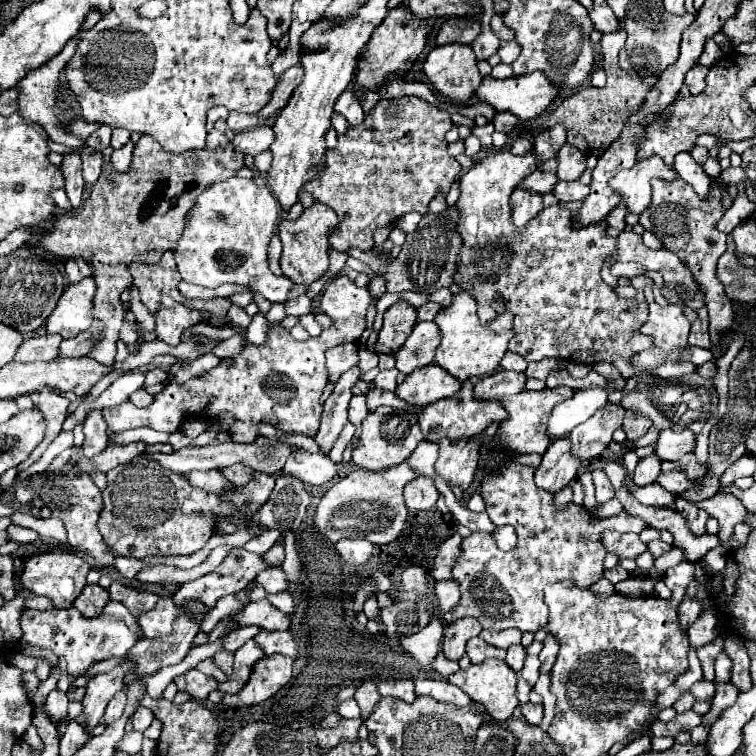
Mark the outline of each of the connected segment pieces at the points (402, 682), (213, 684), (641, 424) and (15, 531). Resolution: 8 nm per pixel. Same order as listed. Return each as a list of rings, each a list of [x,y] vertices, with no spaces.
[[[382,679],[378,681],[378,689],[382,695],[392,695],[404,699],[406,703],[412,703],[416,699],[414,679]]]
[[[190,669],[184,675],[178,675],[174,679],[174,683],[178,685],[180,691],[190,693],[190,697],[196,699],[196,701],[206,699],[208,693],[218,687],[218,681],[214,677],[208,677],[208,675],[200,673],[200,671],[196,671],[196,669]]]
[[[626,411],[626,417],[624,417],[624,425],[622,429],[626,431],[628,439],[638,439],[642,437],[646,431],[652,426],[652,421],[643,415],[634,415],[630,411]]]
[[[10,525],[10,527],[6,529],[6,533],[8,533],[8,537],[10,537],[12,541],[16,541],[16,543],[34,543],[34,541],[40,539],[40,535],[38,535],[36,531],[26,529],[26,527],[18,527],[18,525]]]

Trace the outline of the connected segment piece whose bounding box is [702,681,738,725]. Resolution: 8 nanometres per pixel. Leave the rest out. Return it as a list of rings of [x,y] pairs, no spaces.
[[[730,681],[716,685],[716,695],[712,699],[712,707],[708,713],[702,715],[702,725],[712,725],[714,721],[718,721],[720,713],[724,713],[724,709],[732,707],[736,697],[738,697],[738,687],[734,687]]]

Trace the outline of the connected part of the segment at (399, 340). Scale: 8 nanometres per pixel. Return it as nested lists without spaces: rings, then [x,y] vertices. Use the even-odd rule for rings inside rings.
[[[406,301],[394,303],[384,313],[384,325],[376,341],[376,353],[398,351],[404,345],[408,333],[412,333],[414,325],[416,325],[416,309]]]

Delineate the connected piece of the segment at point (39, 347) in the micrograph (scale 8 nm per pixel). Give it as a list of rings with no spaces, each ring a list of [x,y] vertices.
[[[36,335],[26,339],[16,353],[16,361],[50,361],[58,355],[60,335]]]

